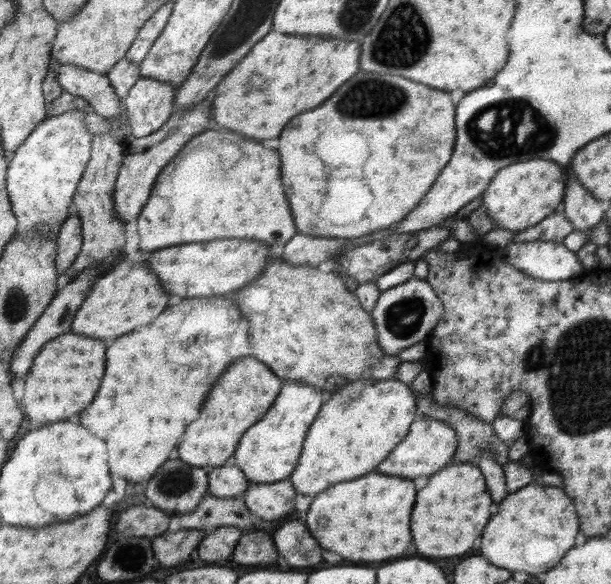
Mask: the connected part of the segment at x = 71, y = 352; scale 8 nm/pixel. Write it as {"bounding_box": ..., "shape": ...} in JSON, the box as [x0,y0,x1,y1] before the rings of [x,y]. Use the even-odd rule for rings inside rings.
{"bounding_box":[23,332,107,424],"shape":[[[75,332],[57,336],[43,346],[25,380],[27,394],[23,398],[23,412],[39,424],[79,422],[71,418],[79,416],[95,400],[105,376],[105,366],[107,356],[103,342],[79,336]]]}

